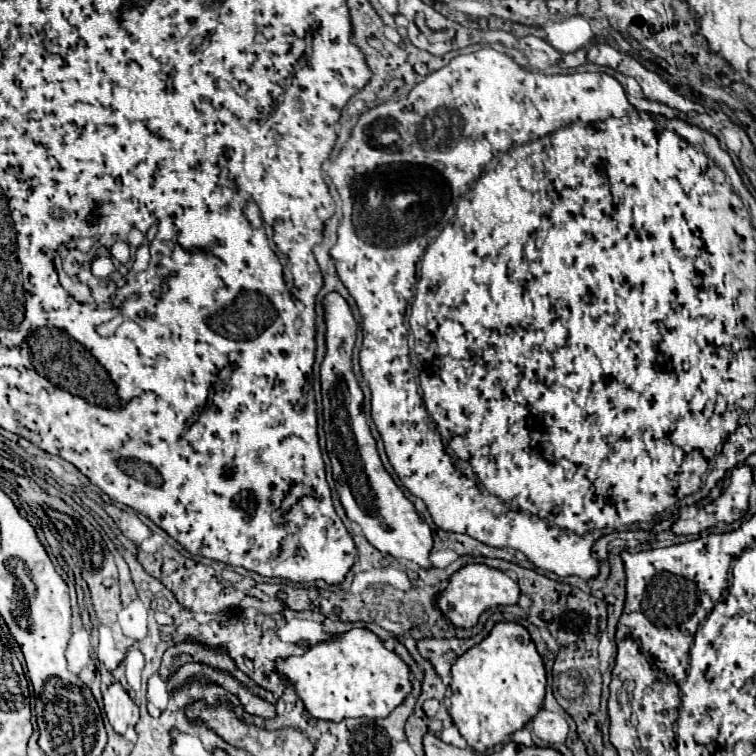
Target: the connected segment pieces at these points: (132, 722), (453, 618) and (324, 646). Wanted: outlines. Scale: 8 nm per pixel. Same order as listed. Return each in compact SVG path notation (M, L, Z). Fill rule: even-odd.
M114 682L106 688L104 710L110 726L118 734L124 734L130 726L136 726L138 722L138 708L132 702L132 698L126 694L126 690L120 686L120 682Z
M466 564L462 566L460 570L456 570L450 578L448 578L448 584L446 588L442 588L434 602L436 602L436 608L454 624L454 626L462 626L466 630L470 630L476 622L478 622L478 616L492 608L492 606L504 606L504 604L516 604L518 602L518 596L520 596L520 590L518 590L518 584L516 580L512 580L510 576L506 576L504 572L500 570L494 570L494 568L488 568L486 564Z
M352 628L340 636L334 636L332 640L308 646L308 650L302 656L278 658L276 672L294 686L296 694L304 702L306 712L312 718L330 722L340 722L344 718L358 718L358 716L386 718L398 704L402 704L402 700L412 690L408 666L392 650L386 650L380 638L366 628Z

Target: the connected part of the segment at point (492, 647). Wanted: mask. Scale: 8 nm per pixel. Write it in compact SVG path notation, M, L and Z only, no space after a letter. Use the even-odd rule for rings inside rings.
M496 622L490 634L452 664L450 716L474 750L490 750L512 732L524 728L542 708L546 670L528 630L516 622Z

